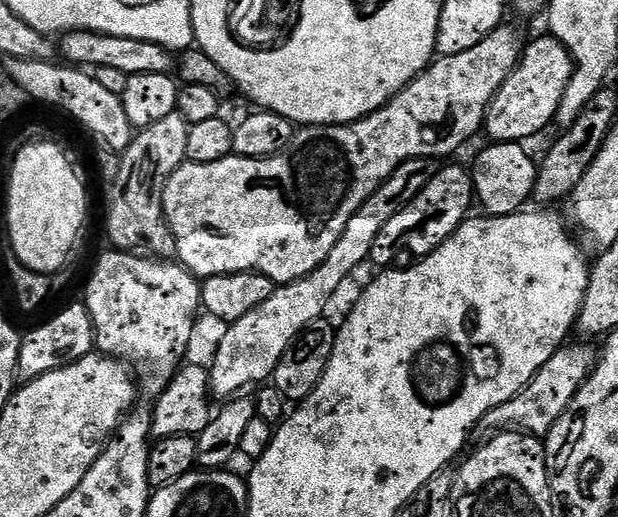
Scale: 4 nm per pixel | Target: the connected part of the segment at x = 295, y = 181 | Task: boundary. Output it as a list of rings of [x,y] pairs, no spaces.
[[[499,27],[496,31],[492,31],[492,35],[488,35],[488,39],[476,43],[476,47],[472,47],[469,51],[460,51],[460,55],[438,57],[415,81],[405,85],[387,105],[380,107],[374,113],[369,113],[367,117],[361,117],[359,121],[353,121],[347,125],[308,125],[299,128],[291,139],[289,147],[284,152],[276,154],[275,157],[248,159],[247,157],[231,155],[216,163],[204,163],[203,165],[183,163],[166,181],[164,199],[162,200],[162,206],[166,212],[166,222],[169,223],[172,235],[176,239],[177,260],[199,279],[253,271],[268,275],[268,279],[272,279],[275,286],[298,281],[312,271],[316,271],[316,267],[320,267],[320,263],[324,263],[324,259],[328,259],[332,247],[336,247],[336,239],[340,239],[340,235],[344,235],[344,231],[348,227],[348,219],[352,219],[352,215],[356,215],[356,211],[360,211],[360,207],[364,207],[366,200],[394,174],[396,167],[400,167],[405,161],[411,161],[417,157],[443,159],[442,157],[456,152],[465,141],[472,140],[477,133],[480,133],[486,119],[486,108],[496,95],[496,91],[500,91],[500,87],[508,79],[508,75],[512,75],[512,71],[518,65],[518,60],[522,58],[524,40],[522,41],[521,35],[516,30],[506,28]]]

